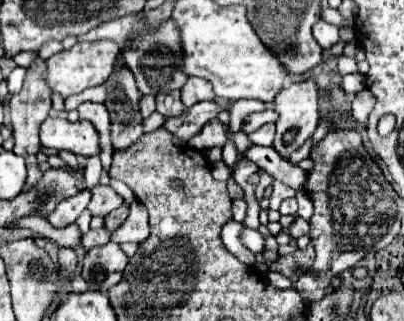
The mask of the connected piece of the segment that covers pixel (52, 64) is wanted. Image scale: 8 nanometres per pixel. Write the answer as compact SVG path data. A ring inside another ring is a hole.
M101 40L101 42L93 42L93 44L77 42L73 48L53 54L47 60L45 82L49 84L49 88L53 92L59 92L63 98L67 98L71 94L79 94L85 88L99 86L99 84L103 84L103 80L107 80L107 76L113 72L113 64L115 64L118 54L120 54L119 46L109 40Z

